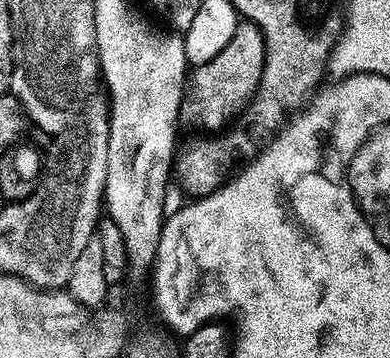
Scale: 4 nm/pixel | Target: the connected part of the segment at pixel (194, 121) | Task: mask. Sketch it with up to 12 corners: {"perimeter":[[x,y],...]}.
{"perimeter":[[240,22],[190,69],[179,124],[218,134],[251,102],[265,38]]}

